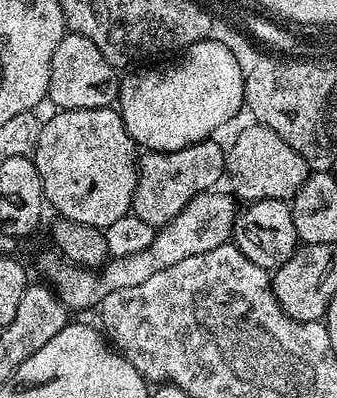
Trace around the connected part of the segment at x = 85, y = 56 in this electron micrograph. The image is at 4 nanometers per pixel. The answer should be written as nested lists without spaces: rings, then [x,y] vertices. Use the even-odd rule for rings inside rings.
[[[68,32],[57,43],[57,51],[53,51],[53,63],[51,64],[51,74],[49,75],[49,87],[47,97],[55,104],[56,110],[65,109],[109,109],[118,102],[121,77],[118,77],[116,66],[110,65],[101,55],[97,43],[80,33]]]

